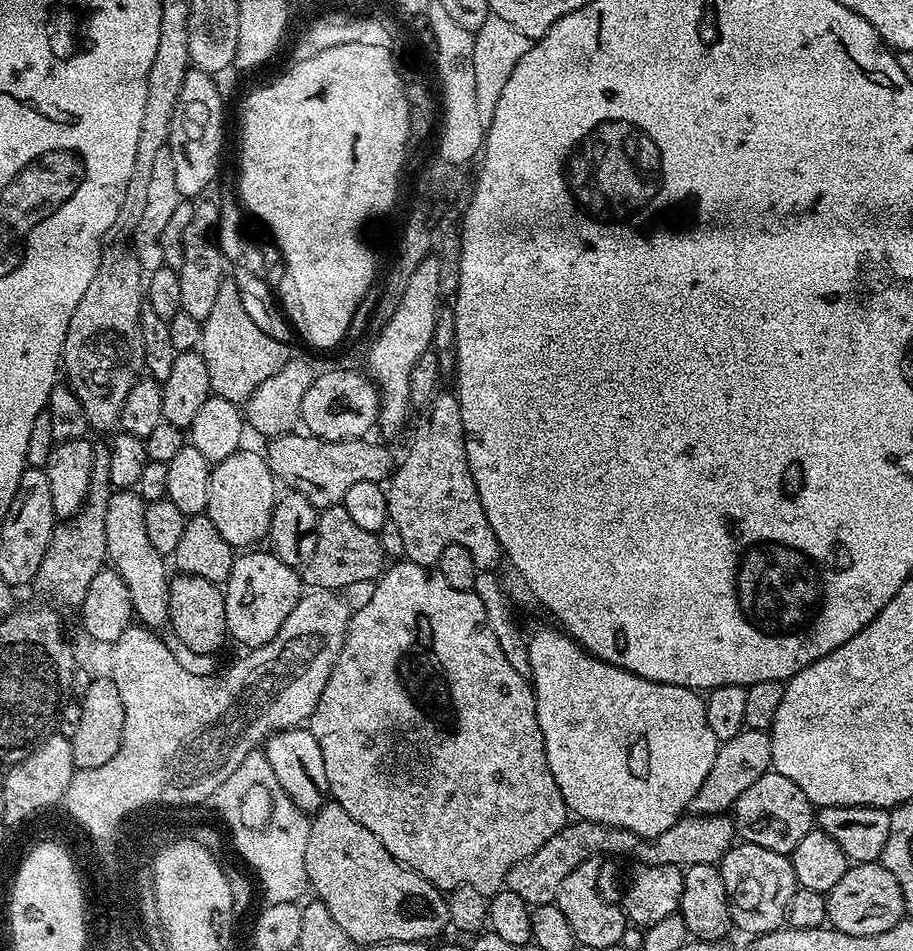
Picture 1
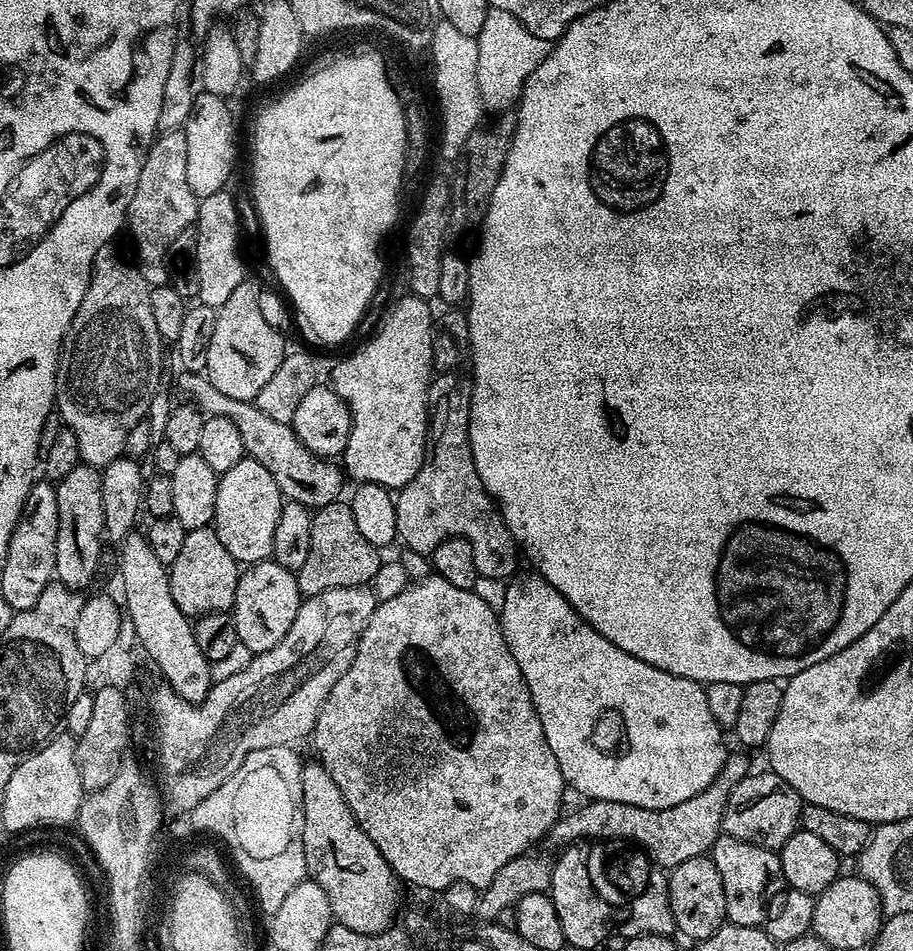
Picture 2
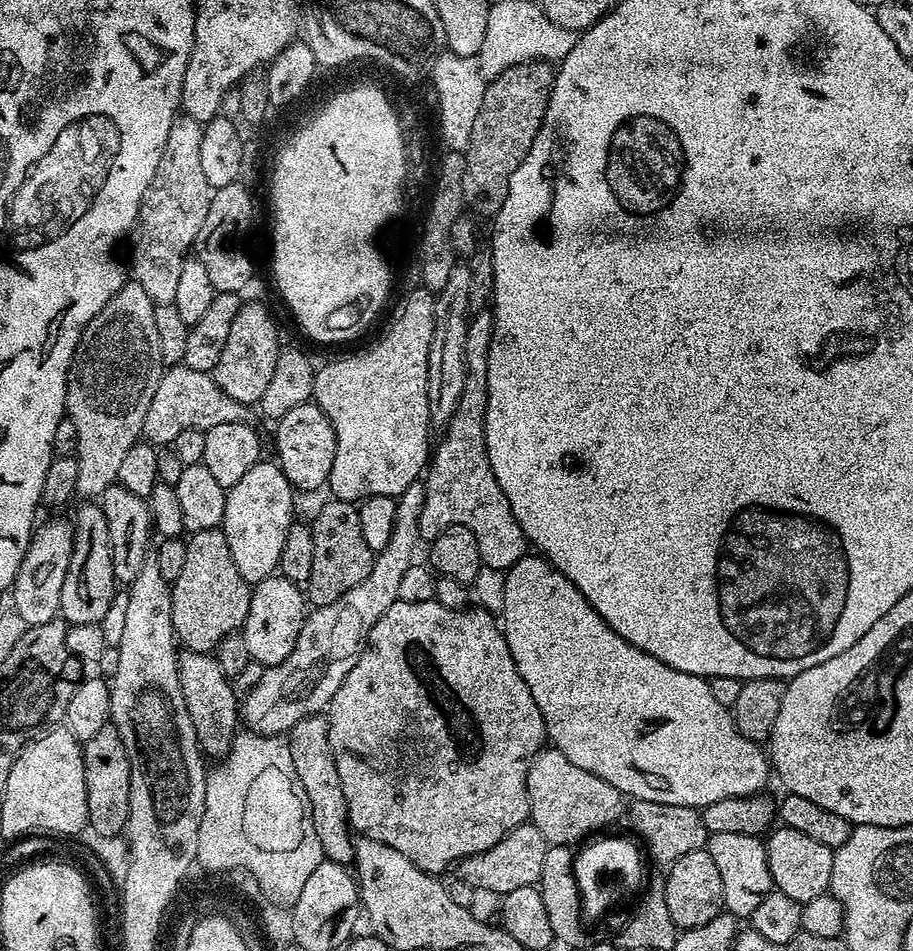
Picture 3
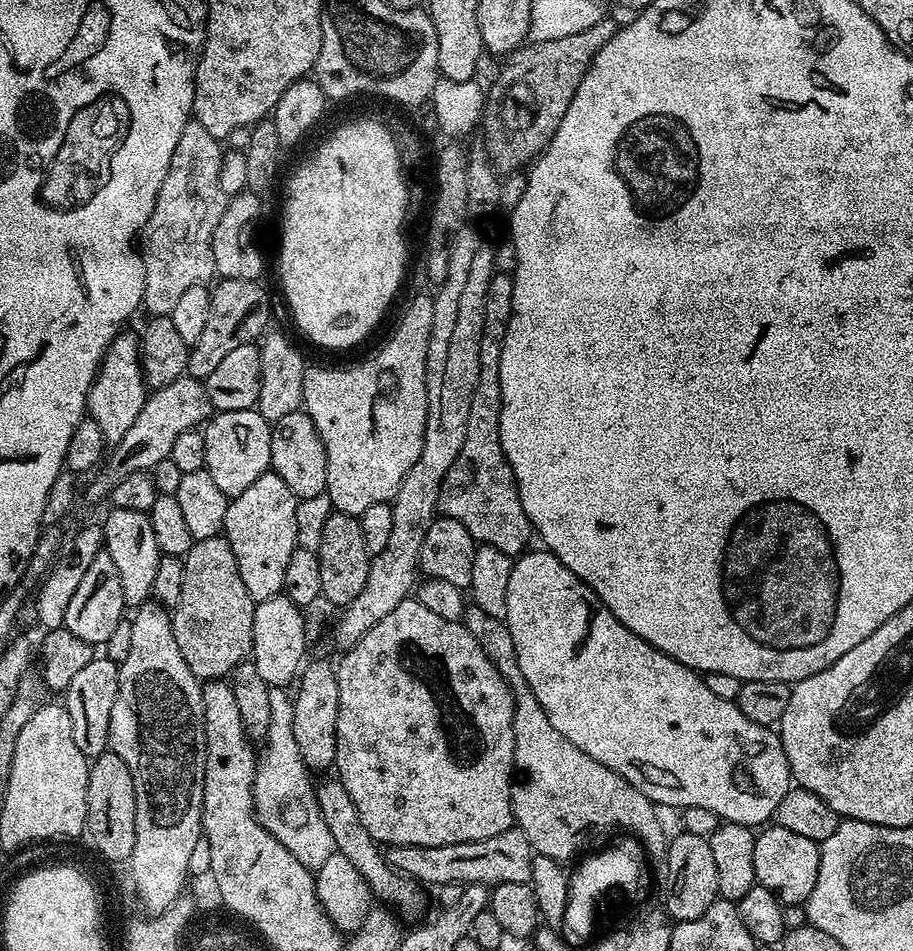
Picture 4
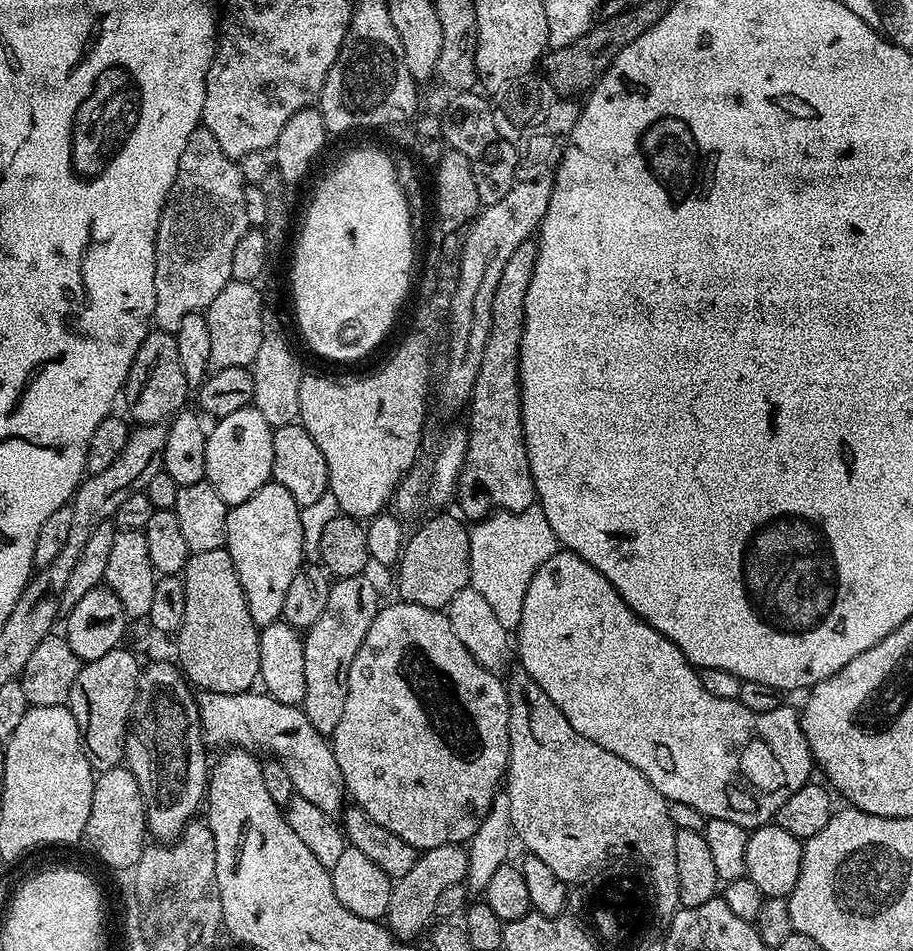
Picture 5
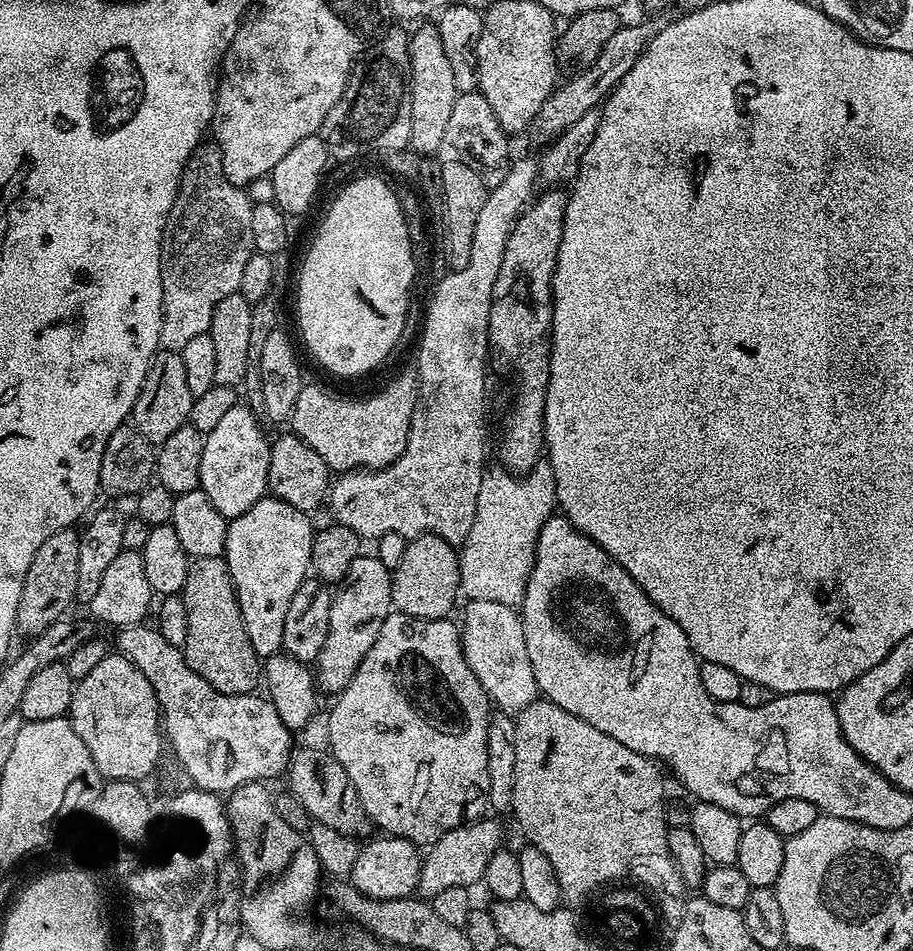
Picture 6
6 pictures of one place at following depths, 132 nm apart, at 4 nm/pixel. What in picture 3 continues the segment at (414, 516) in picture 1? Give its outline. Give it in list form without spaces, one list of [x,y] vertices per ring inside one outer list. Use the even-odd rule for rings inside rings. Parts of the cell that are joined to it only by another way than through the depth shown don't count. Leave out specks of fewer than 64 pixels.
[[[491,311],[475,313],[469,319],[466,330],[466,380],[462,386],[462,396],[426,468],[420,534],[425,541],[431,542],[439,532],[446,531],[450,526],[466,526],[478,542],[481,565],[507,570],[526,555],[530,545],[522,526],[518,526],[518,518],[514,518],[514,510],[510,510],[510,502],[506,502],[506,494],[502,494],[502,486],[498,486],[498,478],[494,478],[494,470],[490,470],[490,458],[484,445],[484,415],[488,397],[486,366],[491,341]]]

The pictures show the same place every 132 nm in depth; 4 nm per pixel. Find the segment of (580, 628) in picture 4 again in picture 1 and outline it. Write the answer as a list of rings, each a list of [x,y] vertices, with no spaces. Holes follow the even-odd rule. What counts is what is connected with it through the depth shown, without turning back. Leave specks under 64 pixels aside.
[[[556,626],[551,627],[540,628],[533,636],[529,635],[526,640],[526,651],[532,667],[530,683],[532,692],[536,695],[536,713],[538,714],[538,726],[544,735],[546,762],[550,766],[550,774],[554,774],[554,782],[558,782],[558,790],[566,802],[569,813],[581,820],[598,822],[611,828],[621,828],[627,832],[633,832],[641,836],[643,840],[658,838],[658,834],[670,830],[670,826],[674,826],[685,815],[694,794],[698,794],[702,782],[706,782],[706,774],[710,774],[710,766],[714,766],[718,741],[714,730],[710,730],[710,722],[706,722],[706,710],[701,693],[673,684],[650,682],[638,674],[630,674],[618,666],[602,662],[598,657],[591,656],[584,651],[567,632]]]

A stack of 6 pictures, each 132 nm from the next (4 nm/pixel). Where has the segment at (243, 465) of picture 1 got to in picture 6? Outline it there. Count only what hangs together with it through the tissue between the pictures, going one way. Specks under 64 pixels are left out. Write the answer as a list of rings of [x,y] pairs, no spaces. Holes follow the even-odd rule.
[[[265,494],[258,502],[254,502],[246,514],[229,519],[223,557],[236,587],[238,606],[242,610],[242,622],[246,626],[246,635],[250,637],[250,646],[254,646],[257,656],[261,658],[275,656],[283,649],[282,629],[286,627],[286,609],[290,607],[294,594],[298,594],[298,586],[309,579],[314,535],[312,519],[309,513],[271,494]]]

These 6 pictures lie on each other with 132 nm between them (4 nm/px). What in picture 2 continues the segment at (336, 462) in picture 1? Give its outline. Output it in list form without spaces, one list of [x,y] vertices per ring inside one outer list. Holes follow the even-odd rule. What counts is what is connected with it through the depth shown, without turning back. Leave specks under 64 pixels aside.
[[[184,372],[181,375],[180,388],[185,392],[187,399],[195,404],[205,417],[217,416],[230,418],[238,431],[242,433],[242,446],[251,459],[262,462],[266,470],[278,482],[278,490],[285,501],[294,504],[304,504],[310,510],[315,510],[327,504],[337,503],[340,487],[346,484],[346,476],[339,463],[331,459],[315,456],[294,434],[291,424],[274,422],[262,410],[256,408],[255,403],[238,398],[226,398],[226,394],[214,390],[207,375],[194,372]]]

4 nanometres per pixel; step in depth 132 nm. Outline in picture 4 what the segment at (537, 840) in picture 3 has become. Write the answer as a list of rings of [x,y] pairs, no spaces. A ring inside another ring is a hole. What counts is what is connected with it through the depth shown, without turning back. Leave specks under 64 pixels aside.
[[[515,826],[507,828],[502,834],[494,834],[494,838],[486,838],[478,842],[462,842],[450,846],[402,846],[391,845],[387,849],[388,865],[395,872],[409,876],[421,886],[433,884],[486,884],[495,886],[506,882],[528,882],[532,879],[532,857],[534,853],[528,845],[523,830]]]

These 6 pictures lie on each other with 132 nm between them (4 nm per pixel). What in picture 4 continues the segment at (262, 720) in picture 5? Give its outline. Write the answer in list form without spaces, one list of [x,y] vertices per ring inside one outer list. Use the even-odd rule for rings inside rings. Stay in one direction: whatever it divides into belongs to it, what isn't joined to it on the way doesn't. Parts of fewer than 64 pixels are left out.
[[[338,778],[331,779],[324,780],[321,784],[319,781],[315,785],[315,790],[316,801],[322,810],[322,818],[326,818],[326,826],[330,830],[330,835],[334,837],[336,851],[350,858],[350,862],[357,867],[362,878],[366,878],[373,897],[381,905],[395,910],[405,921],[406,919],[419,921],[421,919],[419,916],[424,912],[424,896],[420,893],[423,892],[421,885],[411,880],[409,876],[395,872],[388,865],[381,845],[377,844],[372,835],[362,826],[362,818],[358,818],[358,810],[354,810],[354,802],[350,794],[346,794],[346,786],[342,786]]]

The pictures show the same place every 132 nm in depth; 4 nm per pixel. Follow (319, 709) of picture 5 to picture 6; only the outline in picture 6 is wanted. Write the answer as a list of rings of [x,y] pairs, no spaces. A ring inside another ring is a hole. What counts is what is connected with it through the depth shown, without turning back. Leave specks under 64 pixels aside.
[[[374,554],[360,555],[333,593],[326,642],[314,661],[314,676],[323,691],[325,688],[331,694],[338,694],[348,685],[391,611],[391,569],[382,565]]]

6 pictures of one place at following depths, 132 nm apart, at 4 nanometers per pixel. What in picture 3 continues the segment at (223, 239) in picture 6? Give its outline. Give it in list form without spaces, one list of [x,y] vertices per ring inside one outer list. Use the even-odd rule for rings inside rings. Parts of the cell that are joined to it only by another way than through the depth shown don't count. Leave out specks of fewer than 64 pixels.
[[[183,114],[177,115],[176,121],[170,126],[170,138],[166,138],[166,150],[162,150],[162,162],[158,162],[158,170],[154,170],[154,178],[142,198],[136,222],[130,233],[130,241],[132,240],[131,279],[140,284],[142,290],[146,290],[146,294],[150,294],[155,305],[172,302],[178,290],[178,273],[182,270],[184,261],[189,259],[198,234],[202,230],[202,222],[206,222],[206,213],[210,210],[214,190],[210,182],[206,182],[202,171],[202,157],[198,155],[198,150],[202,150],[203,133],[204,124],[201,121]]]

